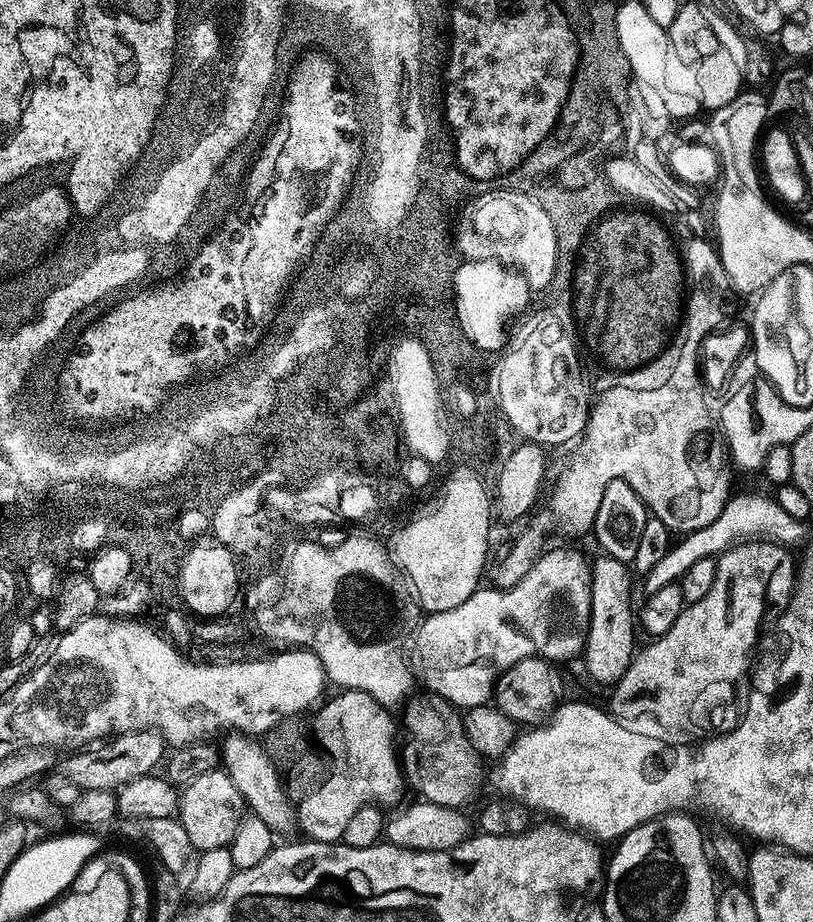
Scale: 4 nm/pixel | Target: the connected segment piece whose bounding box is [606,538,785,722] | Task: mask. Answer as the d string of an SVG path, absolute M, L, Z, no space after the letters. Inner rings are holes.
M749 538L719 554L714 586L710 586L706 598L683 607L677 621L658 642L645 643L645 648L635 653L626 674L622 674L617 684L611 685L612 697L606 703L607 711L621 722L636 722L632 720L639 716L679 721L682 708L678 706L694 698L704 684L726 676L743 677L744 667L750 664L750 653L761 635L760 626L766 620L760 614L760 605L765 605L770 590L764 590L764 586L776 580L770 572L784 558L784 548L783 544L768 538ZM692 668L702 668L702 674L688 674ZM670 670L686 672L670 674Z

